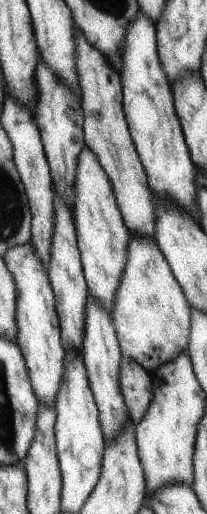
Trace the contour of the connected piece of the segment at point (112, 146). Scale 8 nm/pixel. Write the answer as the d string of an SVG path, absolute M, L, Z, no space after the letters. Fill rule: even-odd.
M75 26L73 40L75 40L73 68L77 72L77 84L81 90L80 107L83 114L84 144L95 154L97 162L111 183L113 196L117 201L125 228L133 236L149 236L153 239L155 216L153 216L153 200L151 200L152 190L148 187L143 165L133 146L122 111L120 75L113 63L101 52L97 52L97 48L93 48Z

